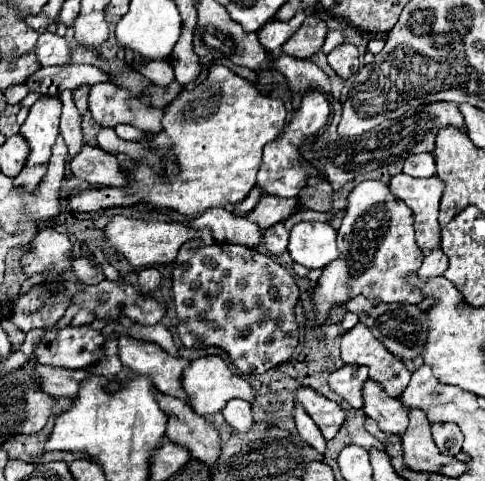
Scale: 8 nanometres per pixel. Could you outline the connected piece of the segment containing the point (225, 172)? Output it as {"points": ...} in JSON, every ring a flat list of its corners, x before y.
{"points":[[214,65,208,71,208,77,198,81,196,87,192,91,184,91,178,99,174,99,162,119,162,127,164,131,158,137,150,135,152,141,152,149,162,157,168,149,174,151,174,155,178,157,178,165,180,165,180,177,178,179,168,179,164,175,164,179,160,179,160,173,154,171,152,167,140,163,138,165,138,173,136,175,128,175,130,179,130,187,126,189,86,189,86,191,70,191,70,207,72,211,98,211,98,209,106,209,106,207,130,207,134,203,144,201,150,207,168,207,174,209,182,215,200,215,210,207,226,207,226,203,236,205,240,201,246,199,246,195,252,191,252,187,256,185,256,173,260,169,262,163,262,149,266,143,274,141,282,129,284,129,284,103,278,97,270,97,264,95,256,89,254,83,234,75,230,69,226,69,224,65]]}

